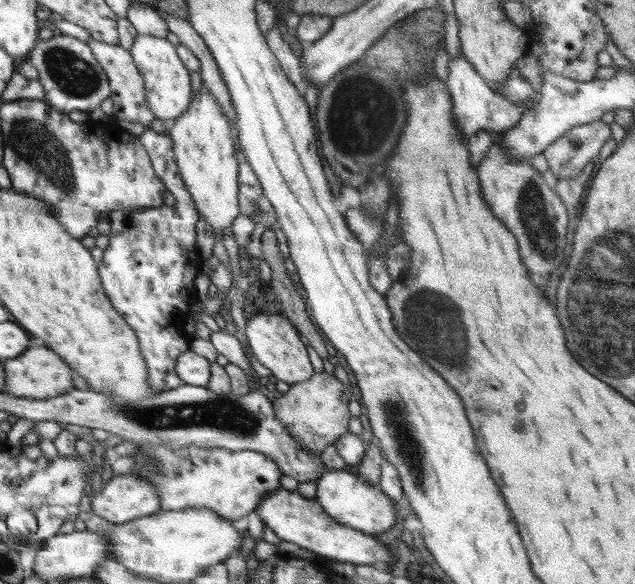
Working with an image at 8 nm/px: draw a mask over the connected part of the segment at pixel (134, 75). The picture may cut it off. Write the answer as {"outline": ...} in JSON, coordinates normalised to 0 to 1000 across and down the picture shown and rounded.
{"outline":[[[146,67],[139,68],[135,77],[142,80],[145,94],[151,98],[151,104],[161,113],[167,132],[170,132],[173,149],[173,171],[180,176],[180,195],[183,204],[209,205],[233,214],[244,199],[239,187],[230,176],[230,151],[227,134],[217,115],[209,106],[203,86],[195,86],[187,77],[173,77],[167,72],[154,72]]]}

